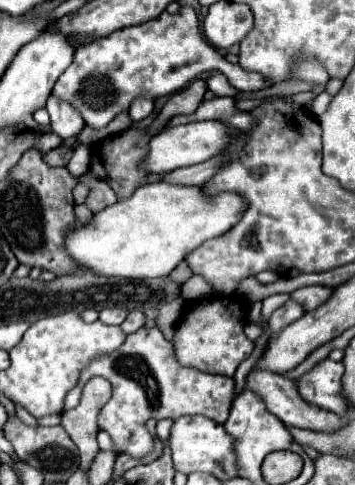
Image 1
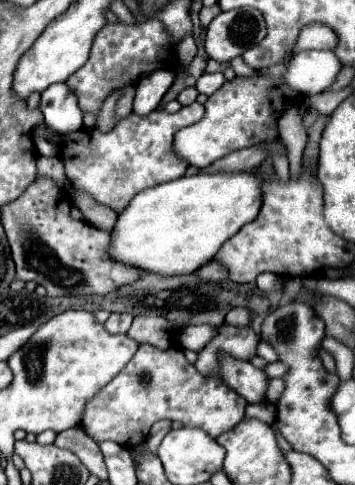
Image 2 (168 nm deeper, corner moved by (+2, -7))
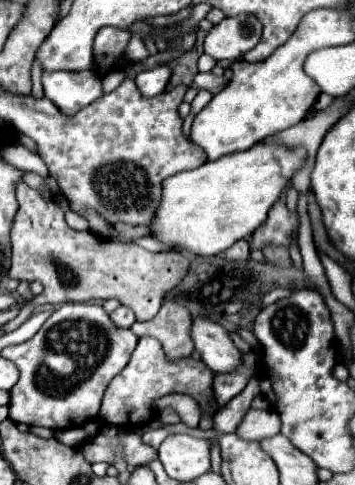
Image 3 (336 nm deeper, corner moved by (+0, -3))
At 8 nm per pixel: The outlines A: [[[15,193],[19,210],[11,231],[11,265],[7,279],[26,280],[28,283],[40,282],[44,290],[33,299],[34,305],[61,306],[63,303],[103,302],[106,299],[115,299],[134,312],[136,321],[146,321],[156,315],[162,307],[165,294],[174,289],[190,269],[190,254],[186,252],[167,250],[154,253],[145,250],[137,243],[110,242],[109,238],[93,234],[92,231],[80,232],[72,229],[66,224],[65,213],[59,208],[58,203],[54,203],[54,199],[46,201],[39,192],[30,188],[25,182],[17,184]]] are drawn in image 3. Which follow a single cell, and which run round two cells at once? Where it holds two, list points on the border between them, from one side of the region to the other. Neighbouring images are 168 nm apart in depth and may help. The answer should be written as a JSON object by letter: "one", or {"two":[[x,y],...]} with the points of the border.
{"A":"one"}

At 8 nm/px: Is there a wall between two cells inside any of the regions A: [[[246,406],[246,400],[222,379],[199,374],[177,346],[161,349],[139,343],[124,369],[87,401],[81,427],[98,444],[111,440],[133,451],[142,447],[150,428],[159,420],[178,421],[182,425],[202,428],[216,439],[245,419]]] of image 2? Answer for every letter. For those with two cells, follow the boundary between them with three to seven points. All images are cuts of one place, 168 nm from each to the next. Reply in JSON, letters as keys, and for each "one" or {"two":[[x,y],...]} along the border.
{"A":"one"}

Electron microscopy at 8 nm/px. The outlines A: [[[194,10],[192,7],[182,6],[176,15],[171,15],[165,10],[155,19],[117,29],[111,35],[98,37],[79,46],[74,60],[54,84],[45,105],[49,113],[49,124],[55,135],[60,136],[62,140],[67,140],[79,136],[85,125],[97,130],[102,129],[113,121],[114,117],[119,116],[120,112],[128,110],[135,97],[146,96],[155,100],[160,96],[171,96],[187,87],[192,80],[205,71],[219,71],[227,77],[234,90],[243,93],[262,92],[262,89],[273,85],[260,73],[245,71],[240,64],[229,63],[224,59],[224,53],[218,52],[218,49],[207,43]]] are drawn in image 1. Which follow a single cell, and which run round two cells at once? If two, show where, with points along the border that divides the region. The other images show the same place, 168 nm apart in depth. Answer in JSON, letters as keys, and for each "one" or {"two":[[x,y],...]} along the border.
{"A":{"two":[[51,94],[68,101],[81,114],[81,119],[85,124]]}}

